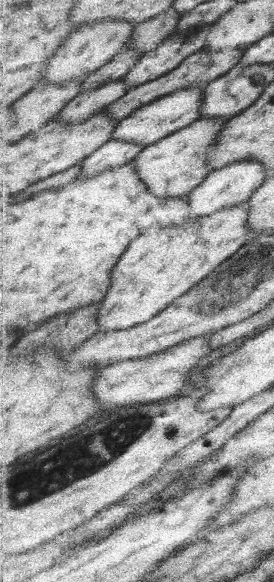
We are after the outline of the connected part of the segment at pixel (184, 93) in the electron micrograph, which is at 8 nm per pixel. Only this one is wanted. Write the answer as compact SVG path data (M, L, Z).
M194 87L174 91L172 94L156 99L155 102L148 103L147 106L141 106L140 110L135 111L129 118L118 122L111 140L141 144L145 147L175 134L176 131L183 130L184 127L201 118L201 107L206 96L204 88Z

